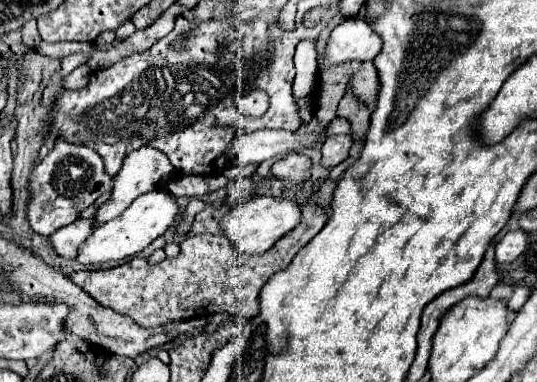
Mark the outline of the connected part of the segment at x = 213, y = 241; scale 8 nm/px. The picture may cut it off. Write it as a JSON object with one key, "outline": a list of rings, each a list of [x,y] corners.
{"outline":[[[303,201],[299,203],[303,217],[301,223],[289,231],[289,235],[283,235],[269,251],[261,253],[261,255],[239,255],[233,247],[231,241],[225,239],[225,235],[193,235],[187,237],[179,243],[181,253],[173,259],[165,259],[159,265],[149,265],[145,259],[131,259],[129,263],[123,263],[119,267],[113,269],[105,269],[105,271],[79,271],[73,273],[69,279],[79,285],[83,291],[87,291],[95,301],[99,301],[105,307],[111,307],[117,313],[129,315],[133,321],[137,321],[141,327],[157,327],[157,325],[165,325],[171,321],[185,321],[185,319],[193,319],[193,317],[201,317],[207,313],[219,313],[219,311],[227,311],[231,315],[239,315],[239,317],[255,317],[259,313],[259,291],[261,287],[267,283],[267,279],[285,269],[291,259],[297,255],[299,249],[303,249],[327,223],[327,213],[323,207],[319,207],[313,201]]]}

